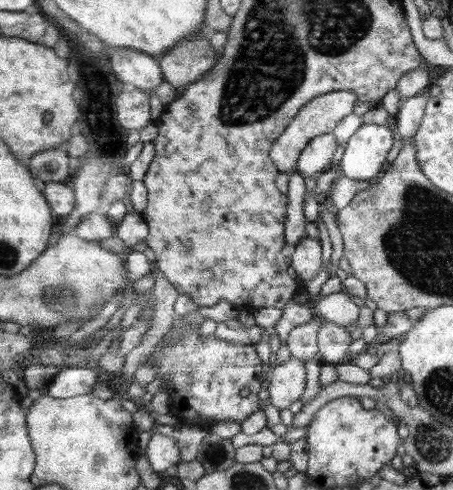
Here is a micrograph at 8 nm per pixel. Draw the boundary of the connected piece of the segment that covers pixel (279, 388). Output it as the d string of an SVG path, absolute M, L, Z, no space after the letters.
M290 356L289 360L281 364L275 364L268 368L270 385L267 392L271 406L275 410L285 410L293 402L299 400L305 392L306 368L304 361Z

